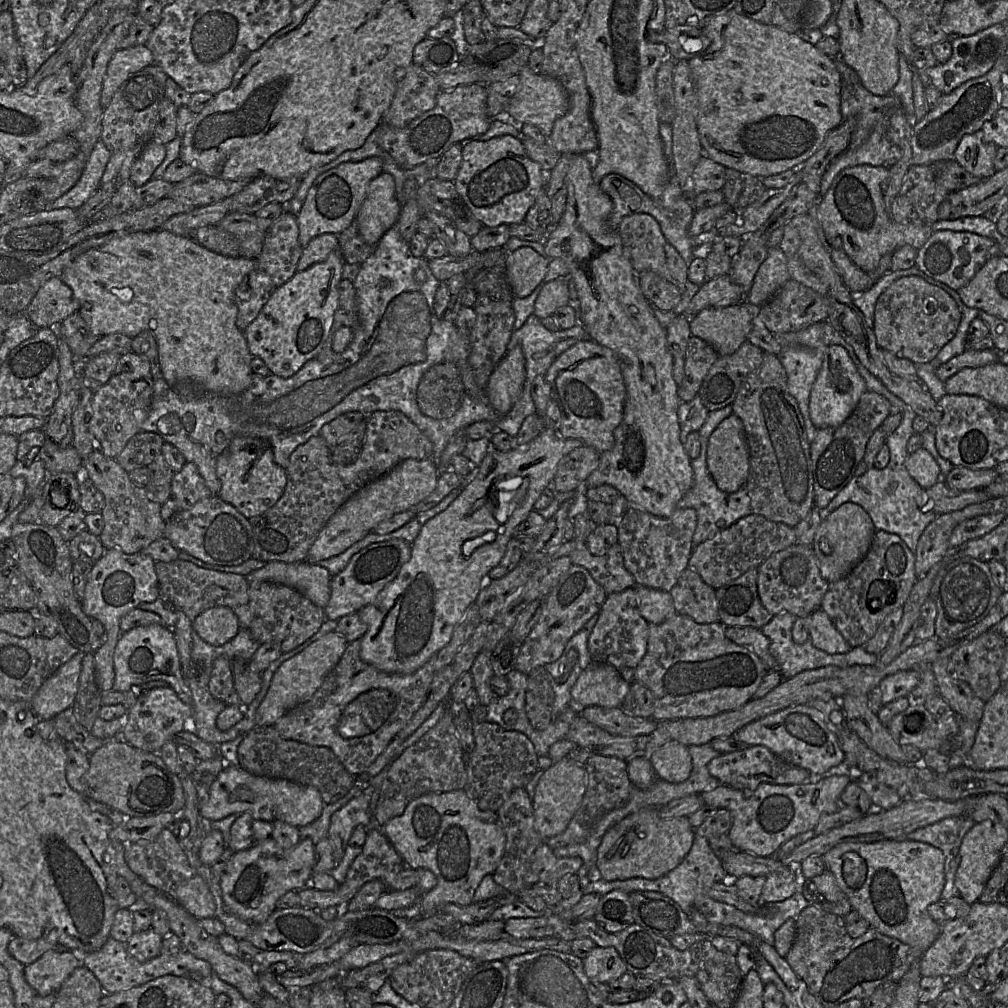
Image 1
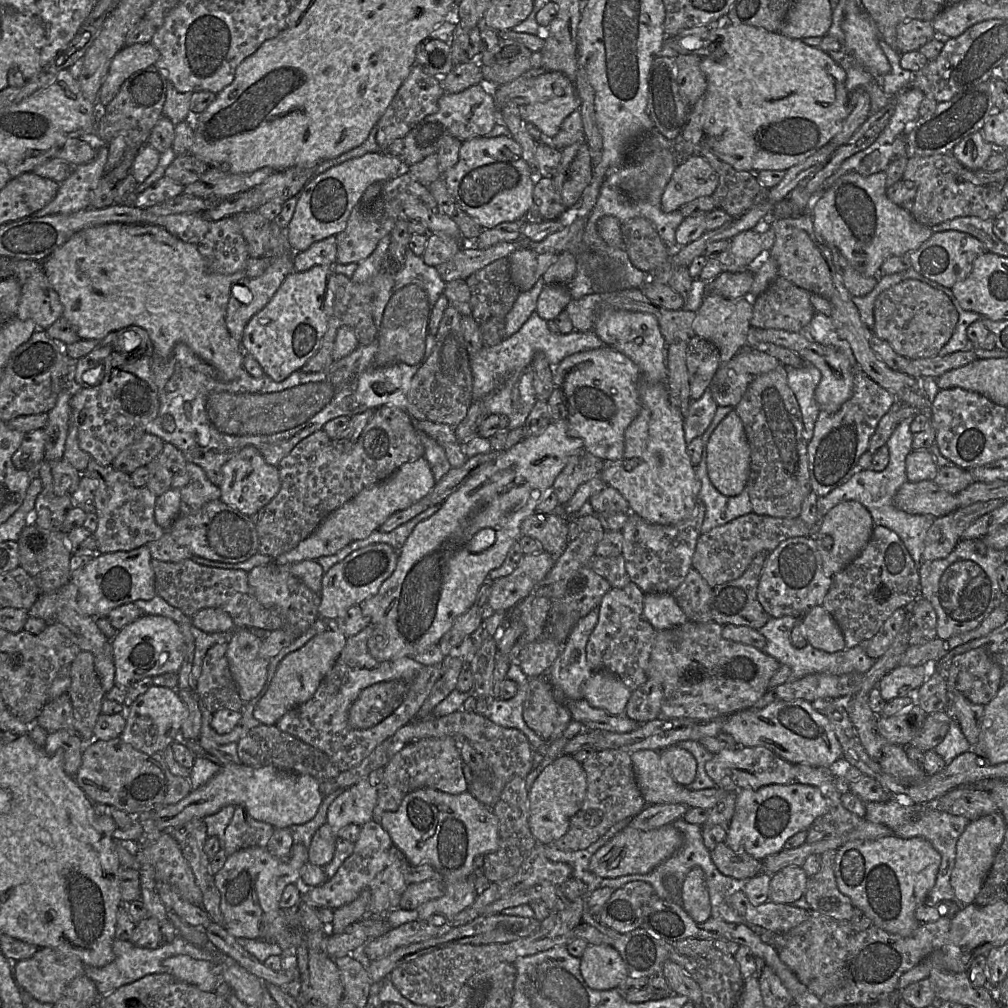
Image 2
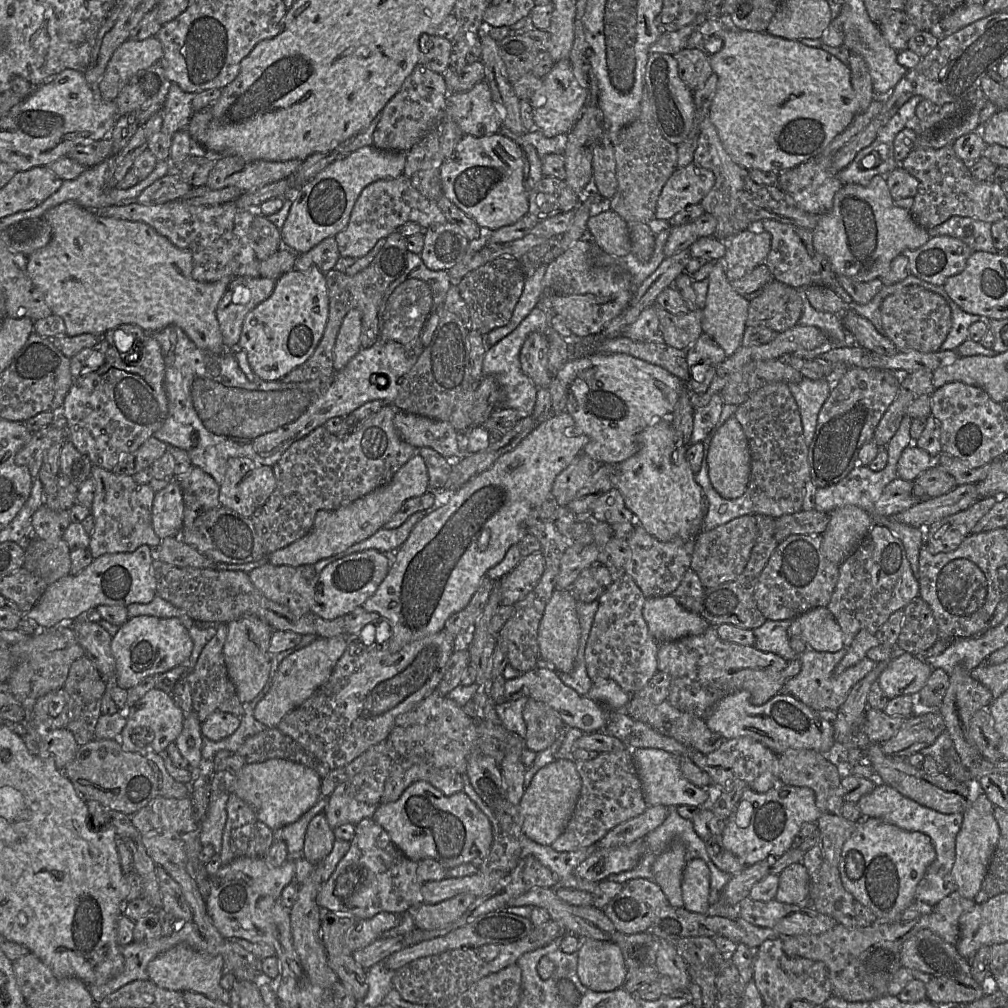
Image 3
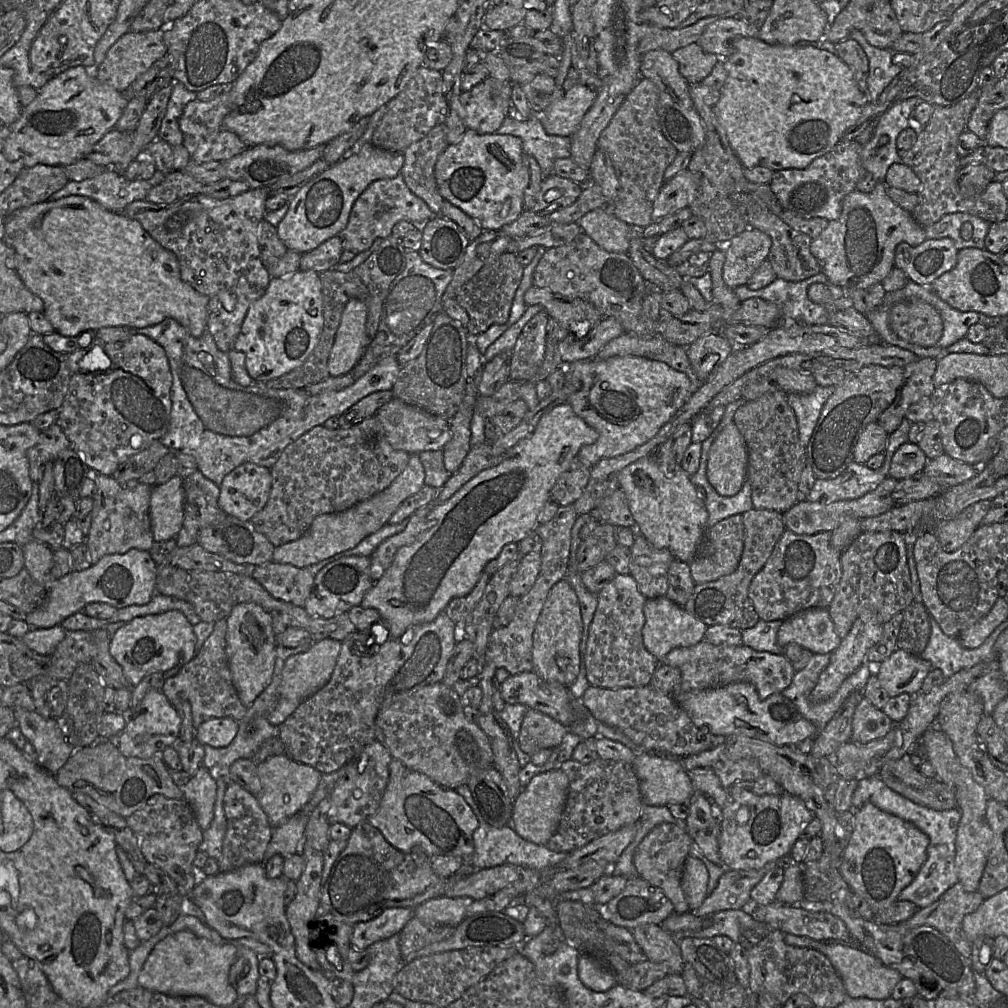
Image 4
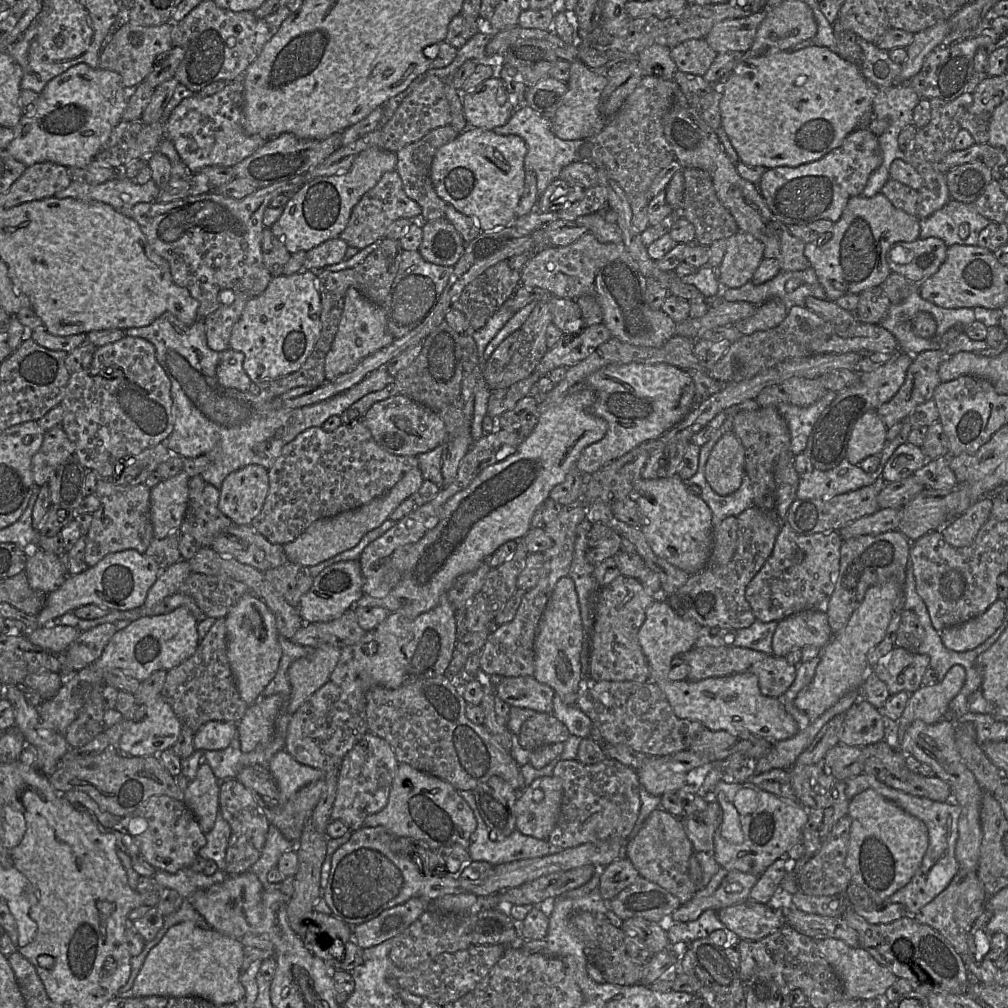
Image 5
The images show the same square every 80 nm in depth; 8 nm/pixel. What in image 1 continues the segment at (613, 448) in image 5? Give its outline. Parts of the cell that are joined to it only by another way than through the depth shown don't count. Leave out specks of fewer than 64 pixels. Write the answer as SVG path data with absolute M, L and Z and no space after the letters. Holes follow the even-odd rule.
M591 339L580 341L554 360L545 378L561 412L559 435L580 439L599 453L611 450L615 443L614 430L622 421L626 398L622 365L617 354Z

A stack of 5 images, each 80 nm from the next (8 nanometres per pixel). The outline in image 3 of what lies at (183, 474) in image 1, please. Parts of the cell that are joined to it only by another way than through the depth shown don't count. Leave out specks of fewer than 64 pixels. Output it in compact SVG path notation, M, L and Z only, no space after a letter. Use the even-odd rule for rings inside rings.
M192 466L185 475L175 479L181 487L184 502L183 528L191 526L205 511L220 505L220 485L200 467Z

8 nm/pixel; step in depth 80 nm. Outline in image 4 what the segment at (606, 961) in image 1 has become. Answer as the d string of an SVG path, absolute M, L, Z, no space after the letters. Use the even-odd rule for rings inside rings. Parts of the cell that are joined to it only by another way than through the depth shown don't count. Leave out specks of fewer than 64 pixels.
M581 954L578 963L581 982L595 992L606 992L618 984L615 973L604 963L587 954Z

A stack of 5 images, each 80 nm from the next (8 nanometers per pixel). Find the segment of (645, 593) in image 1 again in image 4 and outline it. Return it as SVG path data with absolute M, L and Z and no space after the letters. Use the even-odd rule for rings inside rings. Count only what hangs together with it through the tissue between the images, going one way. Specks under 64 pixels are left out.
M667 597L648 599L643 611L645 616L645 624L642 629L643 644L660 663L672 649L690 647L702 641L708 628L706 624Z

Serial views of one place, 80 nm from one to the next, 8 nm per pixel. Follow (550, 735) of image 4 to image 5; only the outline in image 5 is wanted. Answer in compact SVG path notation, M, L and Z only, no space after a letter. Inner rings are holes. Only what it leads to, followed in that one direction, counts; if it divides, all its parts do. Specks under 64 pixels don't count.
M537 712L522 724L518 742L532 752L546 745L565 743L569 736L567 727L552 714Z

